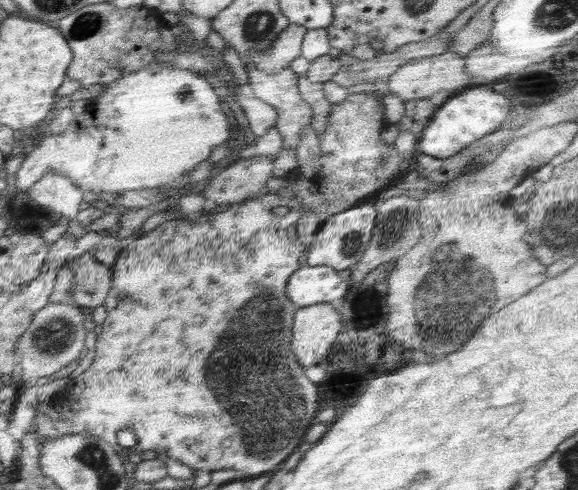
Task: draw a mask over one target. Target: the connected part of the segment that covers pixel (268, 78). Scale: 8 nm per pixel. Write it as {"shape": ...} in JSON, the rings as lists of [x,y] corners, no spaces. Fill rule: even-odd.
{"shape":[[[245,64],[248,72],[248,83],[252,87],[254,95],[264,101],[265,104],[272,105],[278,111],[275,128],[282,136],[282,151],[290,152],[298,146],[300,140],[300,130],[311,124],[312,109],[302,99],[300,90],[298,90],[298,78],[290,68],[280,70],[276,74],[265,75],[264,72],[256,68],[256,64]]]}

